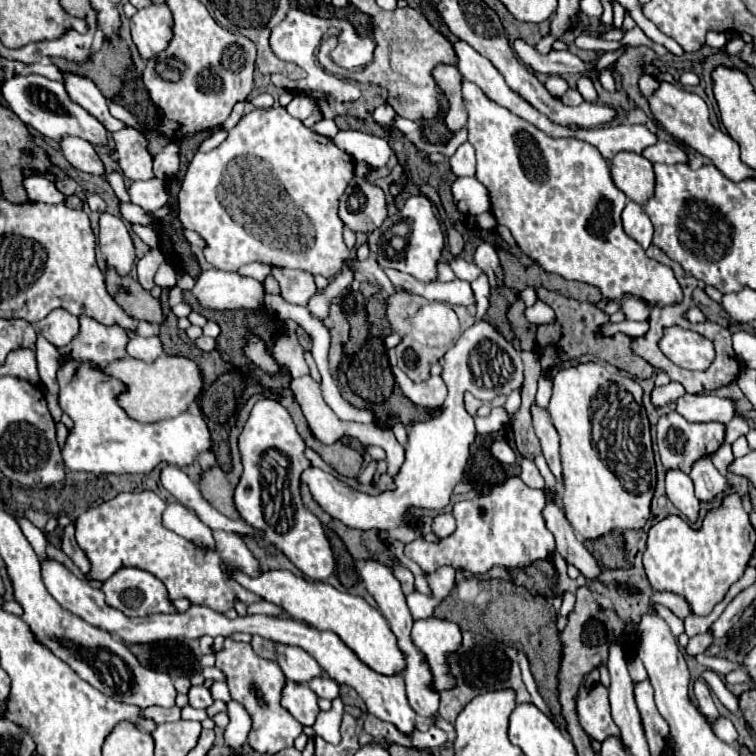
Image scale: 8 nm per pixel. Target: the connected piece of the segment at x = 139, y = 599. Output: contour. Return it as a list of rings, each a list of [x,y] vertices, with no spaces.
[[[119,569],[119,573],[115,573],[113,577],[109,577],[103,583],[101,591],[105,593],[105,603],[109,607],[123,611],[127,617],[173,613],[173,605],[171,605],[171,601],[167,601],[167,591],[163,589],[163,583],[155,575],[151,575],[143,569]]]

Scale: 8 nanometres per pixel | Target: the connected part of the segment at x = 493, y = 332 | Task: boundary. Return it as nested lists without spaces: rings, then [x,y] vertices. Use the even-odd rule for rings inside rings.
[[[481,319],[481,321],[473,323],[471,327],[467,327],[461,333],[461,337],[457,339],[457,343],[445,353],[441,379],[445,381],[445,385],[449,389],[447,403],[441,407],[441,413],[437,417],[410,426],[407,447],[405,447],[405,463],[403,463],[399,475],[395,477],[397,491],[381,493],[381,495],[367,495],[361,491],[353,491],[341,479],[337,479],[331,473],[325,473],[317,467],[311,467],[303,473],[301,481],[309,485],[315,501],[331,517],[339,519],[341,523],[345,523],[347,527],[353,527],[353,529],[381,529],[389,535],[389,539],[395,539],[395,541],[401,541],[403,545],[407,545],[407,543],[415,541],[417,537],[423,537],[417,529],[409,529],[407,523],[403,521],[407,507],[439,509],[441,511],[445,505],[449,505],[449,497],[451,497],[453,487],[463,479],[463,473],[465,473],[465,467],[469,461],[469,447],[475,439],[475,425],[471,425],[471,415],[463,409],[463,393],[467,389],[471,389],[471,393],[477,393],[479,399],[491,399],[499,393],[511,393],[513,389],[521,387],[521,383],[523,383],[523,362],[520,353],[513,349],[513,345],[507,343],[505,337],[489,321]],[[485,339],[491,339],[501,349],[505,349],[515,365],[513,379],[507,385],[503,385],[501,389],[491,389],[491,391],[479,389],[475,385],[475,377],[473,377],[471,367],[469,367],[469,353],[475,349],[475,345],[479,341],[485,341]]]

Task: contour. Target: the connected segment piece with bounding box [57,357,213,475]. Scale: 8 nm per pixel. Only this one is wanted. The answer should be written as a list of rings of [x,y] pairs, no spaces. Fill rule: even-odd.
[[[67,357],[57,371],[57,385],[59,405],[75,423],[75,429],[67,437],[63,449],[63,463],[71,471],[89,471],[95,475],[151,473],[161,463],[187,467],[199,453],[213,451],[211,435],[201,415],[183,413],[157,423],[139,423],[131,419],[117,403],[117,395],[125,391],[125,385],[91,361]]]

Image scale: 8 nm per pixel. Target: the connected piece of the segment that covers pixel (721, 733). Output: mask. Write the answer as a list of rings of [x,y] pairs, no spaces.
[[[719,717],[719,719],[713,723],[713,731],[715,731],[715,735],[717,735],[719,739],[723,739],[725,743],[735,743],[735,741],[737,741],[737,729],[735,729],[735,725],[733,725],[729,719],[725,719],[725,717]]]

